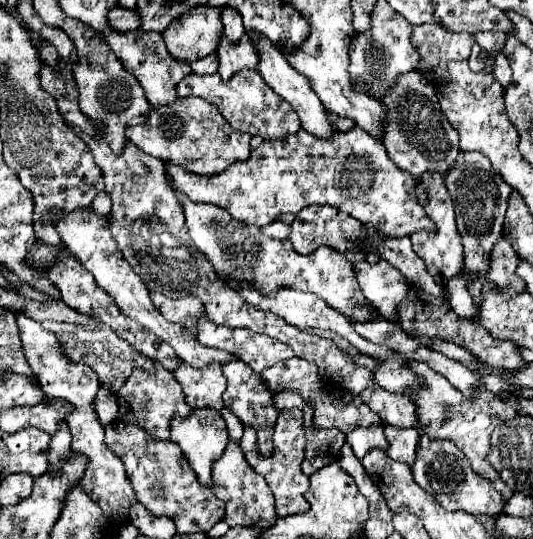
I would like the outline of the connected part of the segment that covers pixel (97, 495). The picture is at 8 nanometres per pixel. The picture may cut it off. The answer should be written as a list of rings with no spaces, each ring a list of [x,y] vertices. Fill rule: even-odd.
[[[38,322],[34,324],[20,324],[20,338],[24,344],[24,356],[34,368],[34,374],[40,378],[40,384],[50,400],[62,400],[74,406],[72,412],[66,414],[68,428],[72,432],[72,452],[78,456],[86,456],[88,464],[82,478],[82,488],[86,488],[86,494],[92,498],[94,504],[98,504],[108,520],[126,522],[130,508],[136,504],[136,496],[130,488],[130,482],[126,482],[126,472],[122,460],[114,456],[106,444],[104,444],[104,426],[98,422],[98,416],[94,412],[94,396],[98,392],[98,376],[94,376],[92,368],[86,368],[84,364],[78,366],[70,362],[64,354],[60,354],[56,336],[42,328]]]

